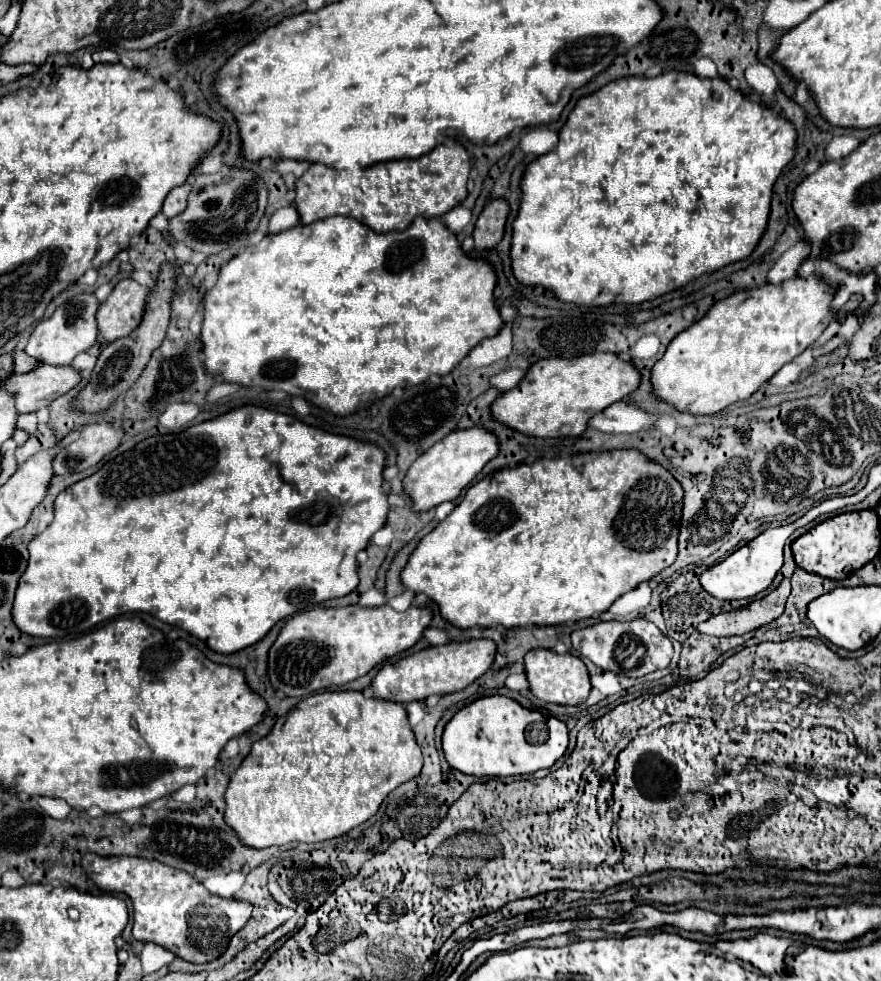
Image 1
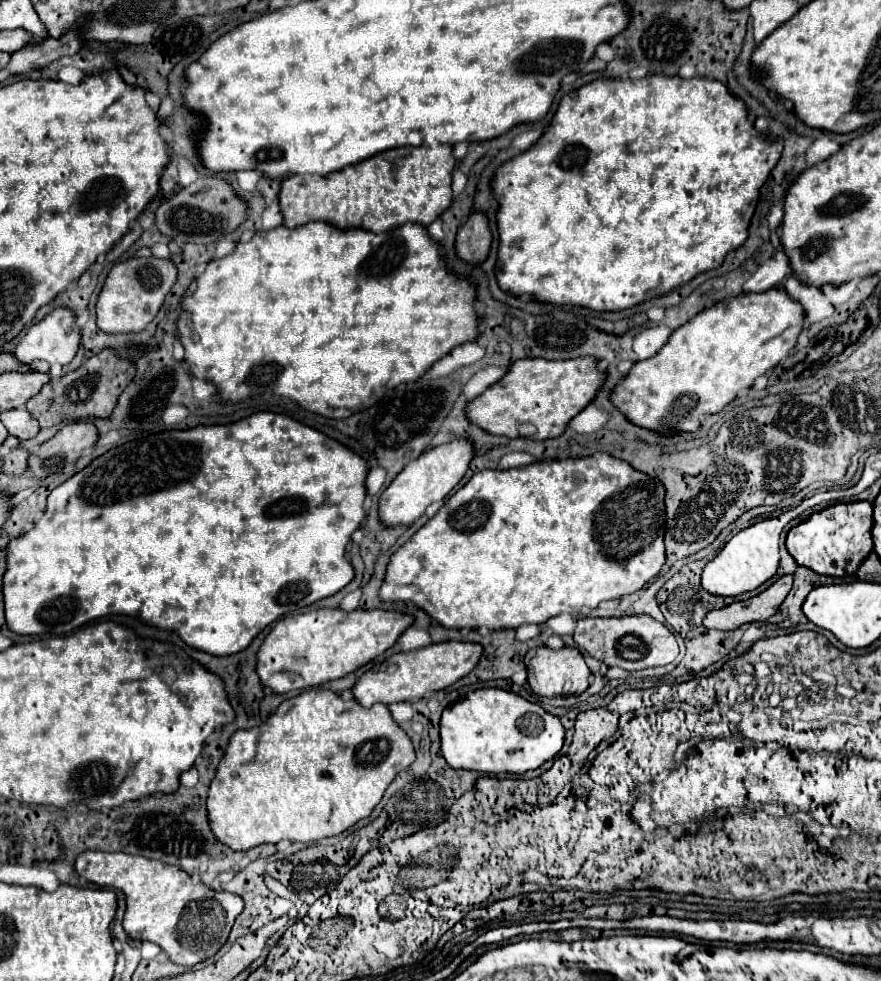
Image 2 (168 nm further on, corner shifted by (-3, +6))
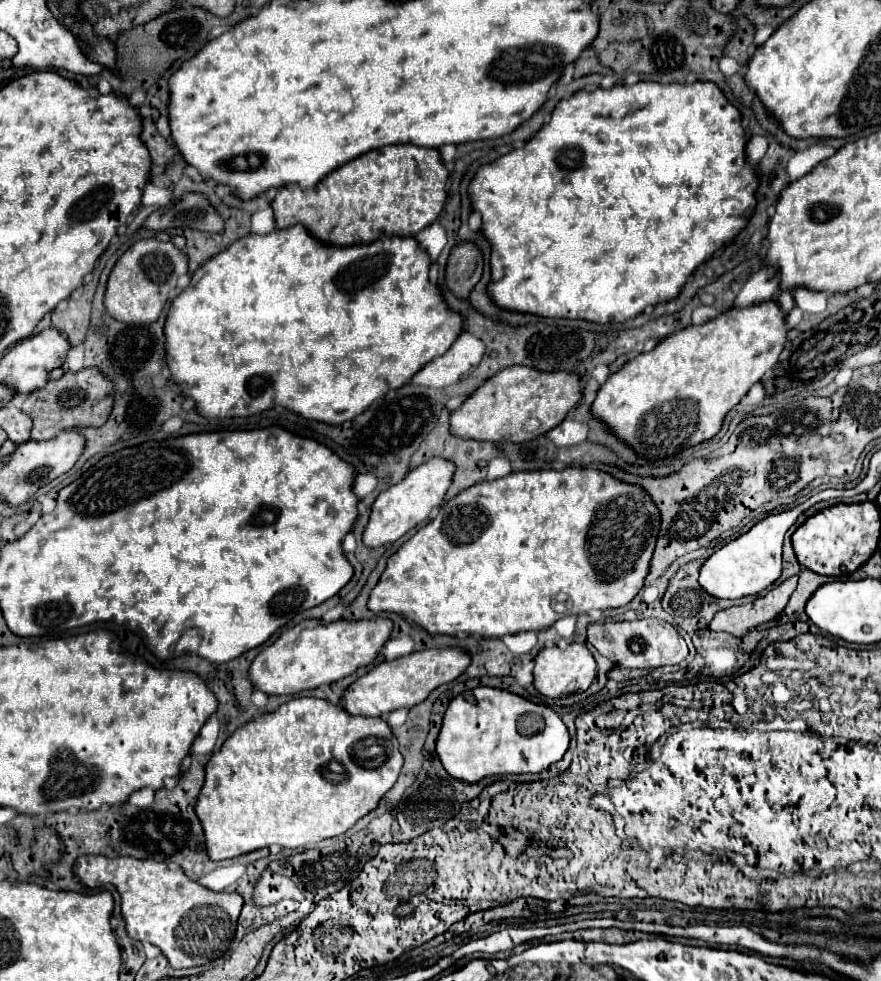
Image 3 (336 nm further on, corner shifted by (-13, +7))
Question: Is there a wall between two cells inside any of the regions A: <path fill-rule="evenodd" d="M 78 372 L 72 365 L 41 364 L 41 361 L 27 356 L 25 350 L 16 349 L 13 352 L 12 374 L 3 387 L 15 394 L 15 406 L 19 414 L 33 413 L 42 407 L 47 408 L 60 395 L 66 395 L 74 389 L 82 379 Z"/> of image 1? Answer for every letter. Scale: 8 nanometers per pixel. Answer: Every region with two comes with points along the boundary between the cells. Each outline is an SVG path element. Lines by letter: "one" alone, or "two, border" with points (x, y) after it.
A: two, border (40, 363), (31, 371), (12, 374)

